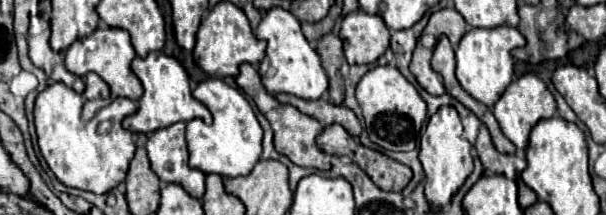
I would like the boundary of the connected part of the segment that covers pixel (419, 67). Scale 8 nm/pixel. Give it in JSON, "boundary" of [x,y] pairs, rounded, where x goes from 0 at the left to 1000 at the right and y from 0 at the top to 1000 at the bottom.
{"boundary":[[[695,200],[685,219],[685,247],[682,247],[682,284],[678,284],[678,340],[685,349],[688,386],[708,423],[711,442],[731,442],[734,433],[734,405],[731,386],[731,358],[724,340],[718,340],[711,321],[711,228],[698,219]]]}

